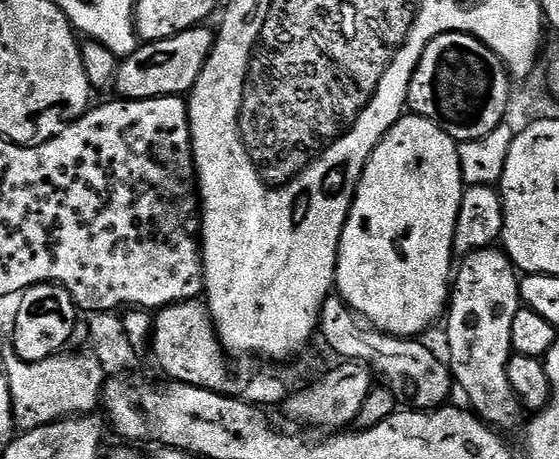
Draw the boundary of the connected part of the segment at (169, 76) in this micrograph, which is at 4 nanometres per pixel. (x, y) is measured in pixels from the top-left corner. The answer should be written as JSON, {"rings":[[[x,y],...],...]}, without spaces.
{"rings":[[[210,27],[189,29],[180,35],[172,35],[172,39],[139,44],[138,50],[131,57],[121,58],[116,82],[117,96],[127,101],[139,101],[189,94],[214,52],[216,33],[213,28],[206,28]]]}

